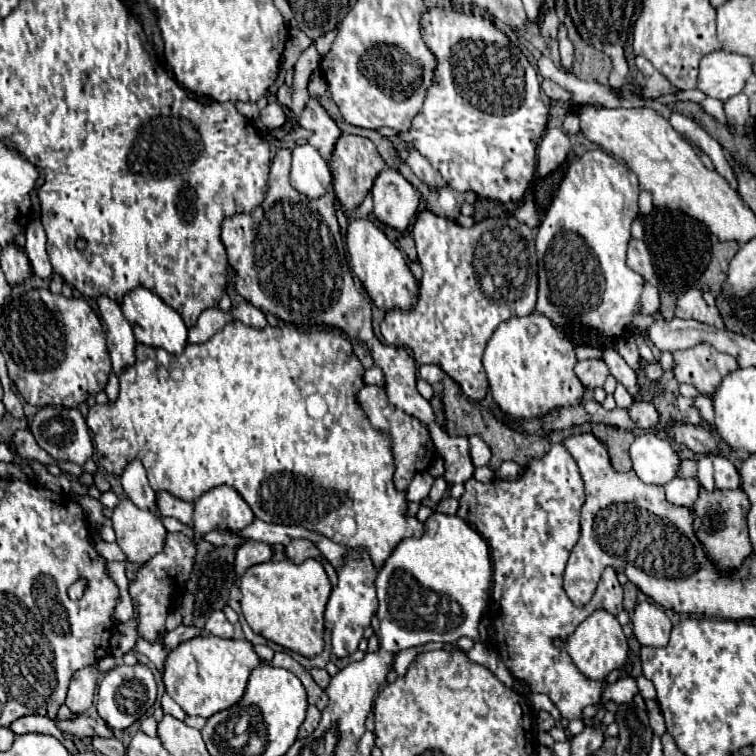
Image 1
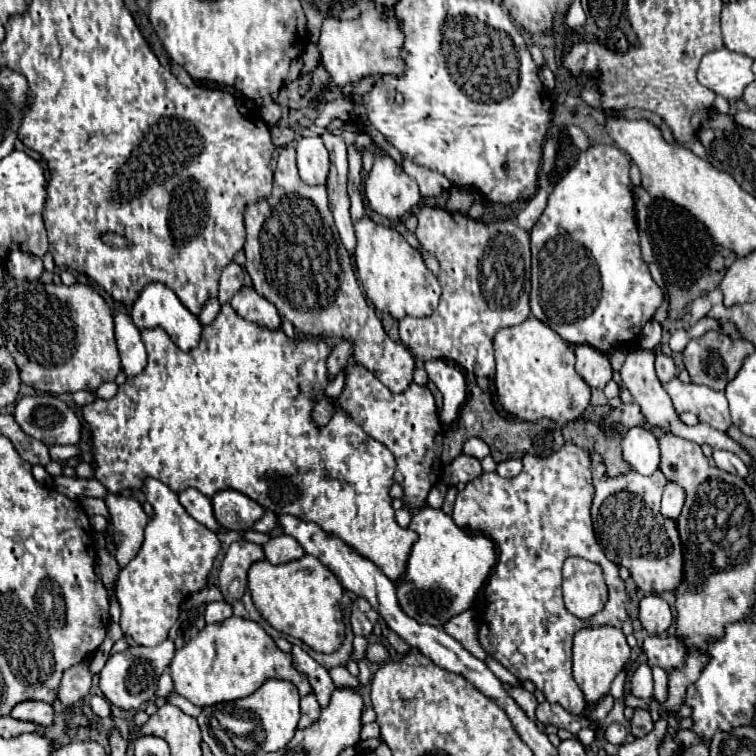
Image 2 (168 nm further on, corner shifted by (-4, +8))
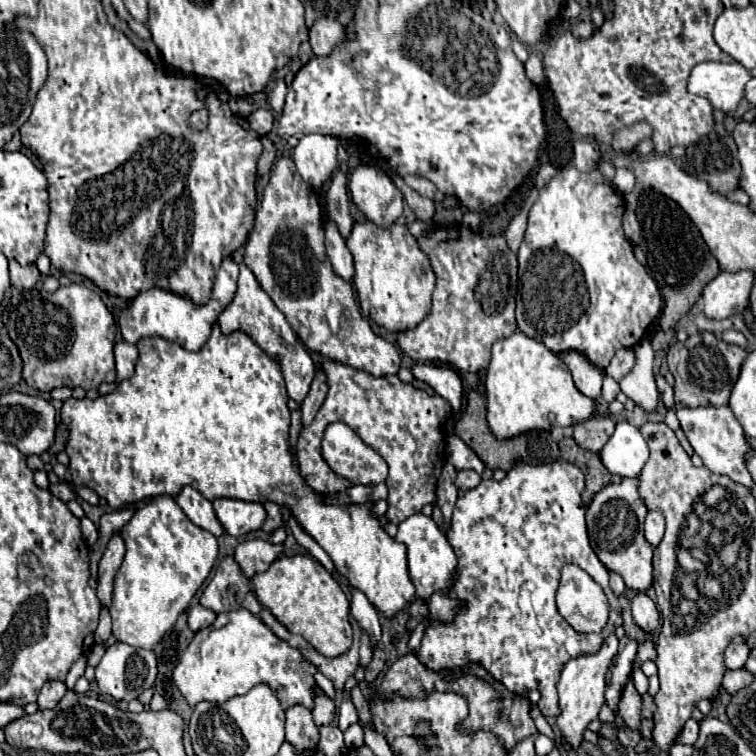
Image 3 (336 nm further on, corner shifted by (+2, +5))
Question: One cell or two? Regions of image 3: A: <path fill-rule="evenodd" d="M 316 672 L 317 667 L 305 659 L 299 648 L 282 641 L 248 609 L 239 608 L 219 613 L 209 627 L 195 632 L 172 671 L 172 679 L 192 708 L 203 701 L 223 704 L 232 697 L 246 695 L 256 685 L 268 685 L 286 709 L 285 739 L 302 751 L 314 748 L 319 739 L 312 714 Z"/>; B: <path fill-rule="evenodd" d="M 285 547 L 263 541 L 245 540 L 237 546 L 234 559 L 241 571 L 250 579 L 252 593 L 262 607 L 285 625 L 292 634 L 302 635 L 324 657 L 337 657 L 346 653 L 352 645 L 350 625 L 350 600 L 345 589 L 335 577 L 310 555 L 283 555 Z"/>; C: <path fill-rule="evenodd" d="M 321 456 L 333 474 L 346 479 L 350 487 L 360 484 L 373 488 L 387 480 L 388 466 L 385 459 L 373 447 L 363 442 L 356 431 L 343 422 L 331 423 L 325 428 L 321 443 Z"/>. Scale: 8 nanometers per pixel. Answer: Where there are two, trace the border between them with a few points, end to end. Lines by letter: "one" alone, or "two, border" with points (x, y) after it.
A: two, border (286, 709), (292, 704), (302, 704), (311, 710)
B: two, border (283, 555), (277, 558), (264, 571), (257, 572), (250, 580)
C: one

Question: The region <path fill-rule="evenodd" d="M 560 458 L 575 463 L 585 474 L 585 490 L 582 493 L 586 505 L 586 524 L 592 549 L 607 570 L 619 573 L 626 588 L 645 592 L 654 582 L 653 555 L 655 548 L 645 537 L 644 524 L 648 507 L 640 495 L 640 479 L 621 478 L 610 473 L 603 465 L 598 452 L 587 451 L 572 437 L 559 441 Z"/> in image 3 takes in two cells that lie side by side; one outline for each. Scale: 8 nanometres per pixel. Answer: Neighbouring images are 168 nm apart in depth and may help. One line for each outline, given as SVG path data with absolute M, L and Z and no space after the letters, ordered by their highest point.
M572 437L563 438L559 441L560 458L575 463L585 474L585 490L582 493L584 505L588 506L594 495L598 493L608 483L619 484L621 476L610 473L603 465L598 452L587 451L576 443Z
M638 477L622 478L619 484L608 483L586 506L586 524L591 547L607 570L619 573L626 588L645 592L654 582L655 548L645 537L644 524L648 507L640 495L639 485Z

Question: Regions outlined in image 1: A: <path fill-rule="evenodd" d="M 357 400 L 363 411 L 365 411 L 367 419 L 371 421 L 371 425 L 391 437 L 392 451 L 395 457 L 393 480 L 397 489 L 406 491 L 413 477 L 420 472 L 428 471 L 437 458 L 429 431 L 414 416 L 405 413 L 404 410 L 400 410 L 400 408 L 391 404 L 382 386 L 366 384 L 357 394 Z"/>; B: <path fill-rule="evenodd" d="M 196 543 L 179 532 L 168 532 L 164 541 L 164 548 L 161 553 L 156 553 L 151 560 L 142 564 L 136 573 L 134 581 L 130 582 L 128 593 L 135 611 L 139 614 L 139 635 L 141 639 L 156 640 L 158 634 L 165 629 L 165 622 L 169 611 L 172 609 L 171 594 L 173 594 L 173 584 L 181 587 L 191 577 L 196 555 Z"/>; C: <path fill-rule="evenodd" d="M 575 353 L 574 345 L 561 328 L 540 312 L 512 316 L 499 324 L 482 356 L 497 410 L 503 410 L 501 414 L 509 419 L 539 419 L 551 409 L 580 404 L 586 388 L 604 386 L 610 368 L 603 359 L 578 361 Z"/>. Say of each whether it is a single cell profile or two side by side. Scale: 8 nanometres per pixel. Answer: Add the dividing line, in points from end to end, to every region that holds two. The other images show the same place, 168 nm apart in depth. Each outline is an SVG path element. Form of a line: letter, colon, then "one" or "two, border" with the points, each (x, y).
A: one
B: one
C: two, border (577, 360), (573, 370), (585, 389)

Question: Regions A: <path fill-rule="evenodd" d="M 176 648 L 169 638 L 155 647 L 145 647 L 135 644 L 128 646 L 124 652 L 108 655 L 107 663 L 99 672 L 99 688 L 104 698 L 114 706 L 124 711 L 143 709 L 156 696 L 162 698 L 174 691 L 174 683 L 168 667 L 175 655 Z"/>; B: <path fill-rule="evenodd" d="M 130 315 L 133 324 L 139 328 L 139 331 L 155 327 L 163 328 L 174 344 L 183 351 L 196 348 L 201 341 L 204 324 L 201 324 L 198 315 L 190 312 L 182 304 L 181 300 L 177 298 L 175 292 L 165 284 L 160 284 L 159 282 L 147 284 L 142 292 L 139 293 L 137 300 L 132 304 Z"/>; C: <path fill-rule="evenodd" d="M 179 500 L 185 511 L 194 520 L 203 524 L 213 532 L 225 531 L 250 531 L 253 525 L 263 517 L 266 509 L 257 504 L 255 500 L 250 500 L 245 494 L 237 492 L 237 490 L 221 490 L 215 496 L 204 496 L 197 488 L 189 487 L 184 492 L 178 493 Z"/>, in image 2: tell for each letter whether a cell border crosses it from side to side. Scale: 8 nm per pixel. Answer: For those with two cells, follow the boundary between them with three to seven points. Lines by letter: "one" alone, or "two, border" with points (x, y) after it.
A: two, border (166, 670), (158, 678), (157, 687), (154, 691), (156, 695)
B: one
C: two, border (212, 497), (211, 507), (213, 515), (221, 529)

